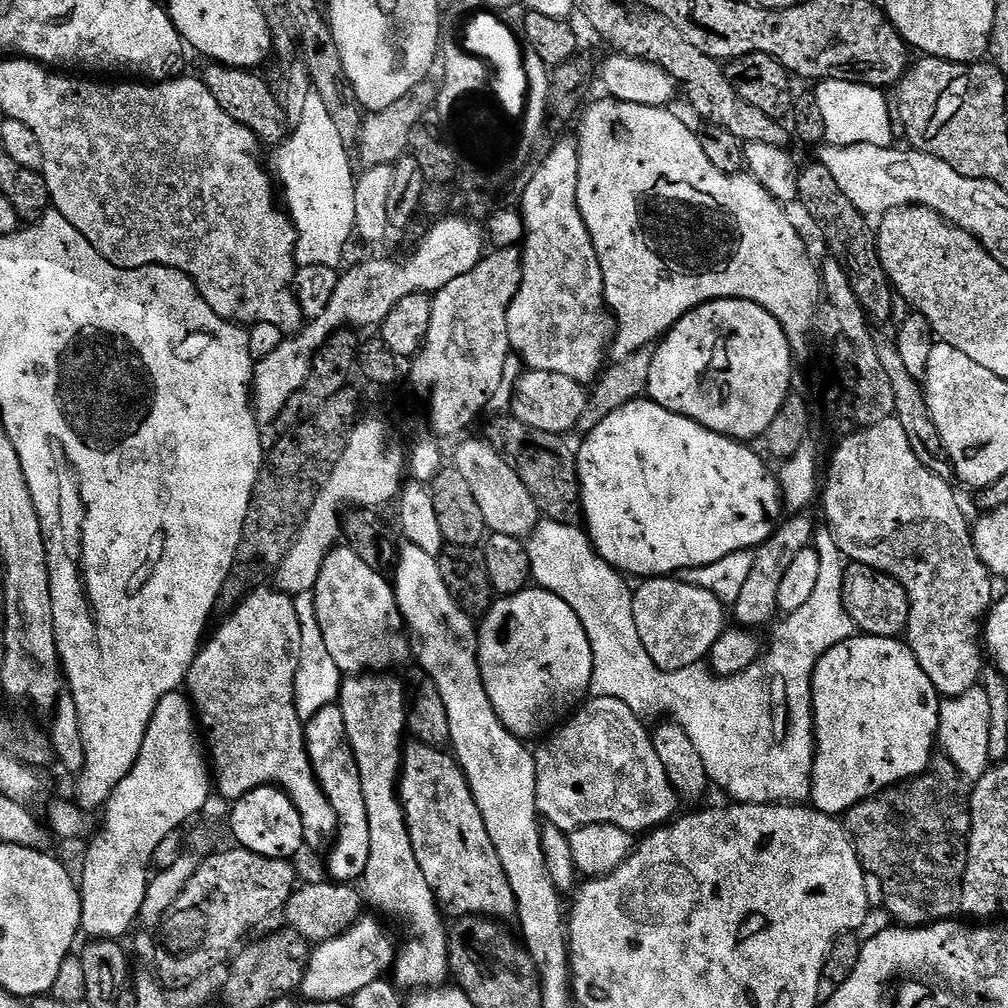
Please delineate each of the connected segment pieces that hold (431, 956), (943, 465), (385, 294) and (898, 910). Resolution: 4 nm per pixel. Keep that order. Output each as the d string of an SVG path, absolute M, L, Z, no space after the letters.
M352 674L340 685L338 703L358 766L362 798L366 798L366 818L370 818L370 862L366 862L362 877L363 899L367 907L369 904L388 916L401 916L408 927L408 941L399 945L394 961L395 983L401 989L412 988L408 990L439 988L450 976L449 929L446 924L444 928L445 917L438 911L436 895L422 874L422 866L418 866L418 858L414 858L398 791L402 745L408 727L405 685L401 681L399 684L392 674Z
M877 339L876 346L878 359L883 365L883 372L887 373L891 389L894 390L895 418L898 422L902 422L906 438L910 441L910 450L914 450L914 455L918 458L918 462L922 462L922 466L926 466L926 470L930 470L930 474L938 474L938 478L951 481L954 476L952 459L942 442L942 434L938 434L938 426L934 426L934 418L930 414L930 406L924 397L923 383L914 379L906 370L906 366L902 363L902 358L898 355L898 346L895 339Z
M460 214L448 216L449 220L440 220L424 236L424 241L412 252L409 260L368 260L365 264L356 264L347 273L341 275L338 287L330 297L330 306L318 314L318 318L305 323L300 331L289 335L274 350L274 354L266 354L266 358L255 361L252 370L252 407L257 421L261 425L279 421L282 410L294 394L304 386L312 369L312 359L316 351L330 339L334 333L345 326L361 330L367 324L378 326L406 298L415 292L434 294L446 286L446 282L454 282L454 278L462 278L462 274L470 274L474 266L486 255L486 232L477 221L465 218Z
M940 754L921 776L903 780L893 788L882 790L855 804L844 813L842 823L856 848L865 873L881 879L883 911L893 916L900 926L927 926L961 915L962 882L968 861L968 835L972 829L972 805L966 780L954 762Z

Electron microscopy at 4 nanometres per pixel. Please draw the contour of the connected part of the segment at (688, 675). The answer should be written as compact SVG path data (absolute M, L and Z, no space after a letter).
M547 518L541 519L530 536L527 537L528 553L530 554L530 570L532 571L532 579L539 587L544 588L547 592L558 594L558 598L562 598L562 602L566 602L566 606L570 606L570 610L574 610L574 614L578 614L578 618L582 622L582 626L586 630L586 638L590 638L590 650L594 658L594 670L592 671L592 687L590 689L592 696L605 696L606 698L618 698L618 702L626 702L626 706L630 706L630 710L634 710L634 714L641 718L649 718L648 716L660 716L665 712L665 717L671 718L678 726L682 726L682 730L686 730L686 735L690 737L690 742L694 742L698 754L702 757L702 766L706 766L706 774L709 781L713 785L716 784L737 804L794 804L803 805L805 801L812 795L812 758L814 755L814 729L812 726L812 675L816 669L816 663L822 658L822 654L826 654L826 650L830 650L834 645L848 640L855 633L852 620L846 614L844 608L844 600L842 596L842 582L844 581L844 569L846 567L846 558L834 541L833 532L829 530L826 522L817 523L813 527L813 543L812 547L818 554L818 579L814 591L810 594L809 601L801 607L801 609L789 613L784 622L775 630L770 644L766 646L766 651L761 655L760 659L755 660L746 670L742 670L742 674L734 674L733 676L717 676L713 674L703 663L694 666L686 666L682 670L674 670L667 672L662 670L650 658L650 654L646 654L646 650L642 646L642 642L638 638L638 626L634 626L634 610L630 603L633 589L628 588L629 581L625 579L616 569L611 568L603 558L596 552L592 540L583 527L575 524L563 524L562 522L554 522Z

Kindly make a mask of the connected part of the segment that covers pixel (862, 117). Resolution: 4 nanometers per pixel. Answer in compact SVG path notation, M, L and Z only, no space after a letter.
M822 80L815 85L814 95L818 106L824 108L826 116L826 141L834 146L858 146L859 144L869 144L870 146L882 146L883 148L893 147L892 124L894 128L894 112L890 107L883 91L879 88L871 88L865 84L855 84L845 80Z

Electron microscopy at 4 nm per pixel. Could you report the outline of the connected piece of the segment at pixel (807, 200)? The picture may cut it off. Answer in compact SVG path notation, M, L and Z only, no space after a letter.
M818 162L803 165L796 181L796 194L799 203L804 203L808 216L820 227L824 240L828 243L831 259L836 260L848 272L849 280L853 284L854 294L859 298L862 310L873 325L888 324L892 320L892 300L894 289L888 281L886 270L880 261L876 249L876 233L869 217L862 215L858 206L842 194L838 182Z

